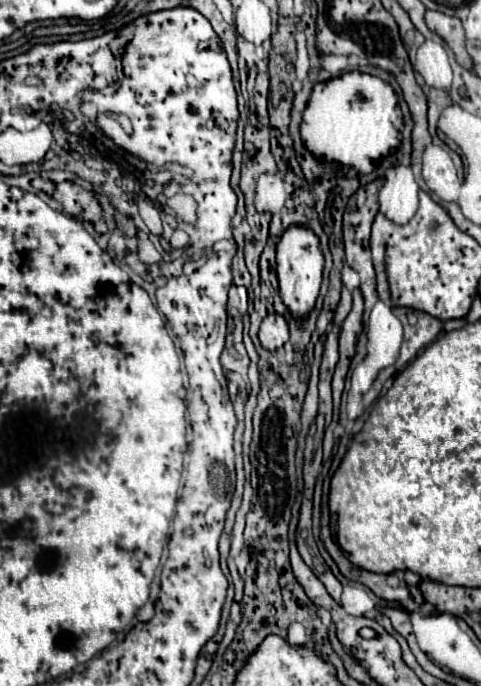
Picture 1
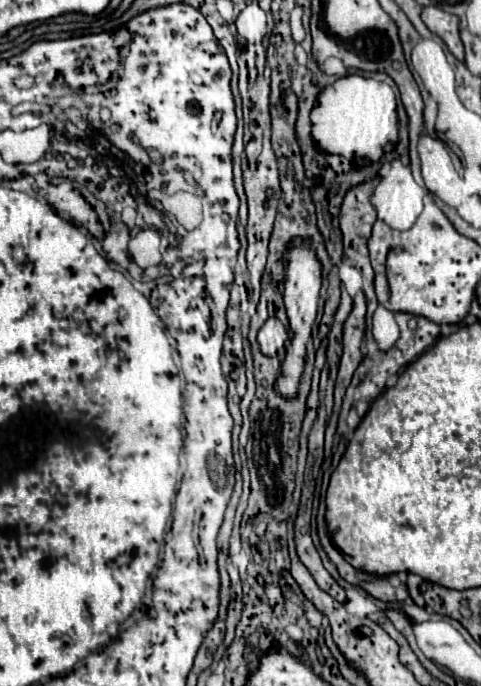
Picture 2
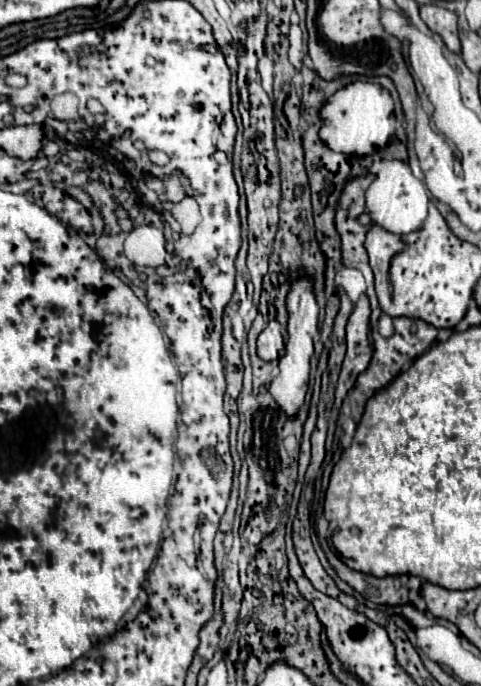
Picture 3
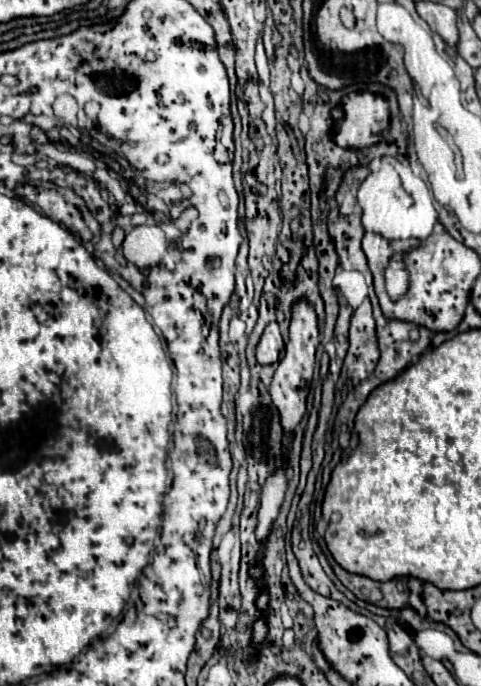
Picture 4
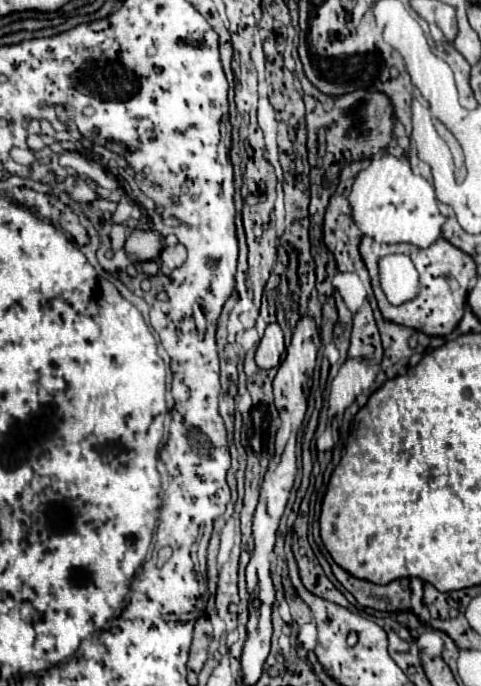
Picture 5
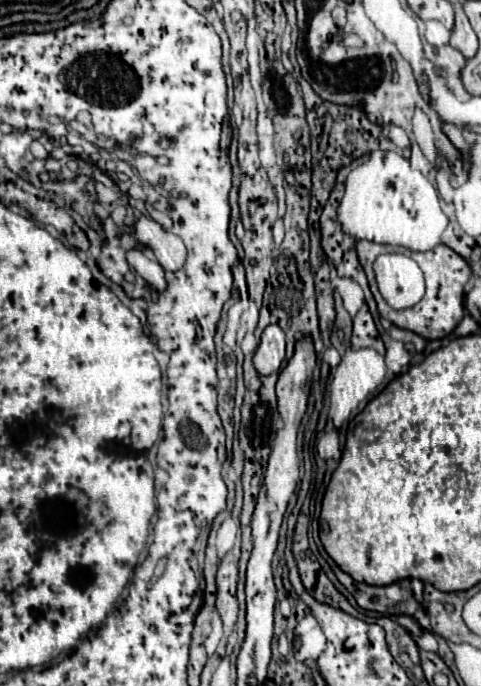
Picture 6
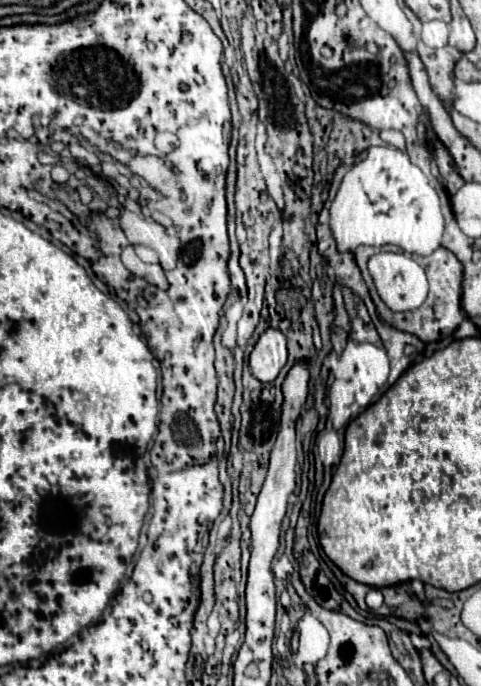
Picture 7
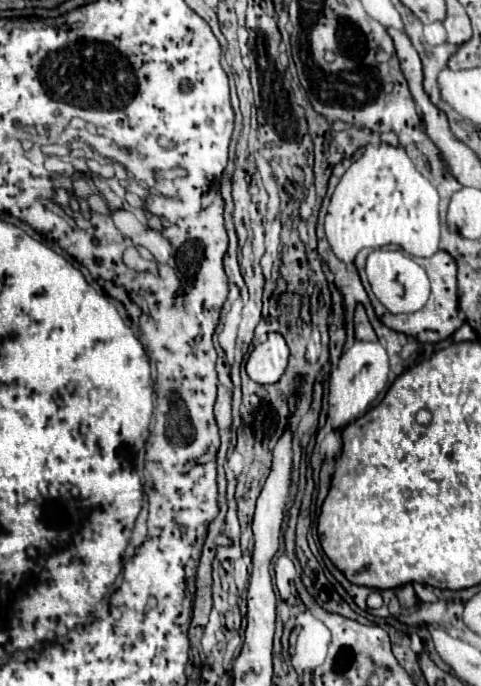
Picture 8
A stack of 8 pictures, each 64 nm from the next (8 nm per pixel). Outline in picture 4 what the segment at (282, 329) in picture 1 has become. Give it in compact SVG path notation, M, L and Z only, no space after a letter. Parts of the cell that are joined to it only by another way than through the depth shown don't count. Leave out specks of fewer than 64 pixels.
M276 322L268 324L260 342L258 342L258 348L256 348L256 358L260 364L276 364L280 360L280 354L284 350L284 340L282 340L282 334L280 334L280 328Z

